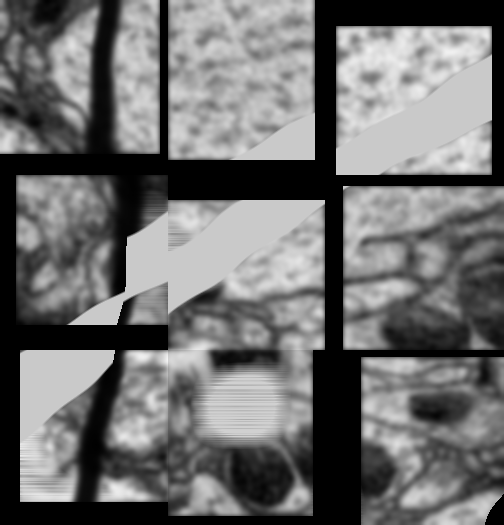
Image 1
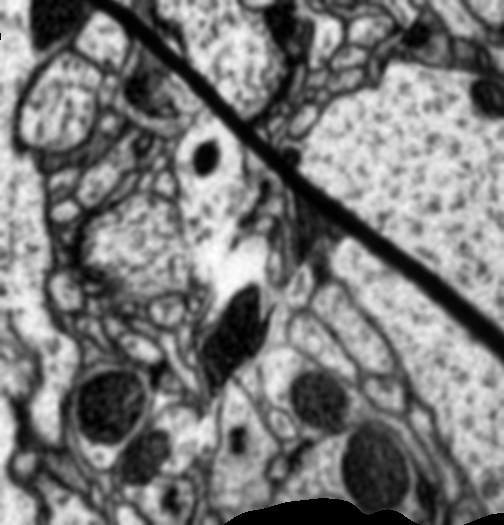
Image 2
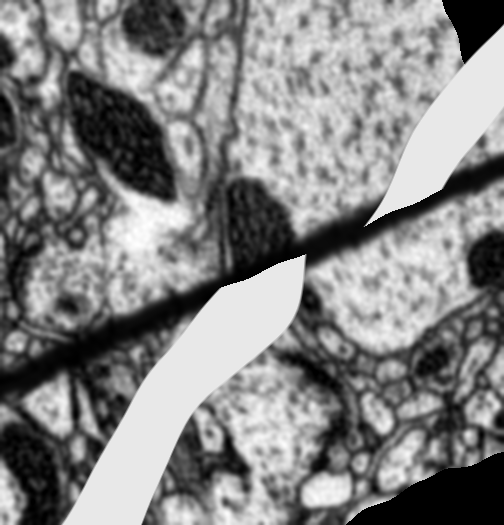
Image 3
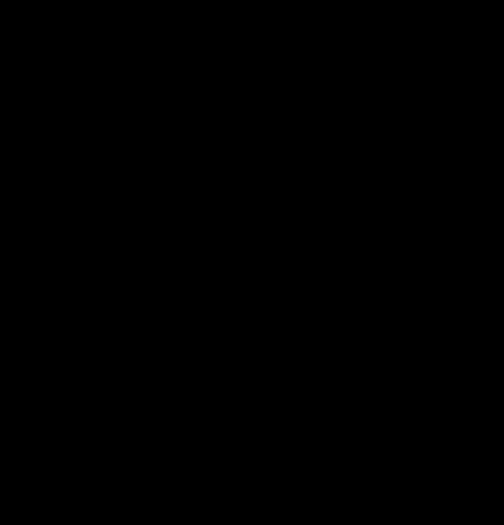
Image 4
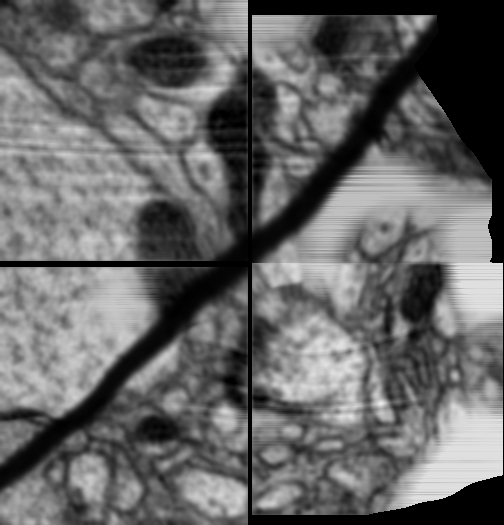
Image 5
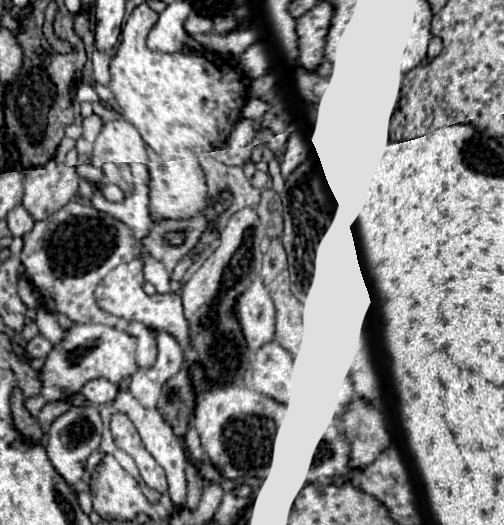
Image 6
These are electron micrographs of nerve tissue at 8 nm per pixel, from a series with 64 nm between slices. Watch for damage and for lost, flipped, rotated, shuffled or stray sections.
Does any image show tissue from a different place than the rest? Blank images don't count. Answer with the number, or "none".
none

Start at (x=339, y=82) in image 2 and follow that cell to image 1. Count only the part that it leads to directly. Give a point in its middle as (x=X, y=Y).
(x=32, y=64)

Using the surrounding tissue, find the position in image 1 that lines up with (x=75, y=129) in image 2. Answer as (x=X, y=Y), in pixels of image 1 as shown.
(x=70, y=436)

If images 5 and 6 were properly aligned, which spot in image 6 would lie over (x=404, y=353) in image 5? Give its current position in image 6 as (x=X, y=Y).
(x=64, y=43)

